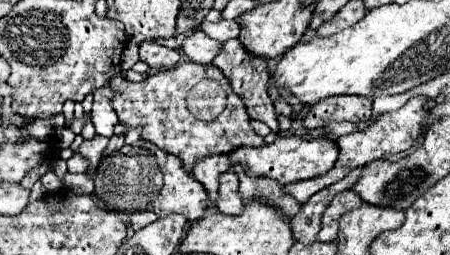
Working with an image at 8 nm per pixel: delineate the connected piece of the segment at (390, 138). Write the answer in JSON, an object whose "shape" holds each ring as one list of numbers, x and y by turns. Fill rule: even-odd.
{"shape":[[410,99,404,107,400,107,398,111,392,111,392,113,386,113,382,115,378,121,374,121,372,125,360,129,360,131,354,131,350,135,344,135,336,141,338,145,338,159,336,159,336,165,324,173,324,175,318,175,318,177,312,177,312,179,306,179,306,181,296,181,296,183,290,183,284,187,284,193,286,195,292,195,298,203,306,203,314,193,318,193,320,189,340,181,346,173,350,173,352,169,356,167,364,167,366,163,374,161,374,159,382,159,384,155,394,155,394,153,400,153,400,151,406,151,410,149,422,135,424,131,424,119,428,117,428,111,426,111,426,101,428,99]]}

